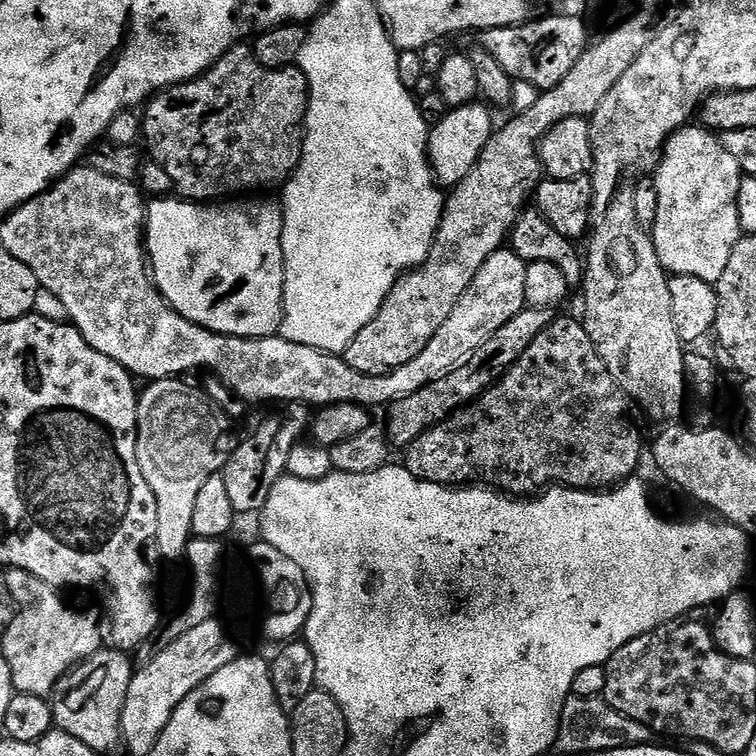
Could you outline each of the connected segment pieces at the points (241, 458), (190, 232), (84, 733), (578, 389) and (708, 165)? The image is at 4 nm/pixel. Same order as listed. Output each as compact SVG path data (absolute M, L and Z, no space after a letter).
M292 404L289 412L281 416L272 416L265 424L260 424L256 432L241 439L237 443L234 454L226 462L223 470L223 478L226 482L226 490L230 497L230 503L238 514L254 512L260 514L270 498L271 488L275 486L276 480L282 476L282 462L287 461L290 450L301 443L300 436L309 431L310 412L305 405Z
M156 198L147 205L144 217L144 246L148 257L148 267L152 273L152 283L164 295L164 301L175 312L182 314L190 322L202 326L211 332L237 336L238 338L254 338L261 340L267 336L277 335L284 317L284 255L282 254L282 226L284 225L284 209L279 203L268 198L232 198L227 202L189 202L183 198Z
M107 646L93 652L60 677L52 687L52 723L59 731L78 738L98 754L112 752L122 744L120 723L126 694L134 675L134 664L125 653Z
M560 318L553 319L550 326L546 326L546 330L542 330L542 334L538 334L538 338L534 338L534 342L530 342L529 348L526 349L526 354L522 354L522 358L518 358L518 362L514 367L507 372L502 379L494 385L489 392L481 394L477 400L473 400L471 404L467 404L465 408L459 410L452 416L446 417L440 424L435 424L430 430L426 430L426 434L422 434L415 442L413 442L406 450L406 467L410 474L414 474L414 478L425 480L431 484L446 484L449 486L487 486L489 489L495 490L501 494L507 494L513 498L524 498L529 494L539 493L541 490L547 489L549 486L559 486L562 488L578 488L586 492L595 492L597 490L611 490L626 480L633 479L637 475L636 467L640 464L640 432L632 425L632 416L628 413L630 409L630 401L625 396L624 391L618 386L618 382L614 382L614 378L610 374L610 370L606 370L606 362L602 362L602 358L598 354L598 350L594 350L594 342L590 342L590 334L586 334L583 323L579 319L576 320L560 320Z
M703 126L692 127L679 128L662 149L660 169L654 173L658 186L658 218L650 229L650 235L665 272L673 276L702 278L702 282L715 286L726 271L726 262L730 262L730 254L742 235L738 222L738 186L742 173L738 162L734 162L720 145L719 135Z

